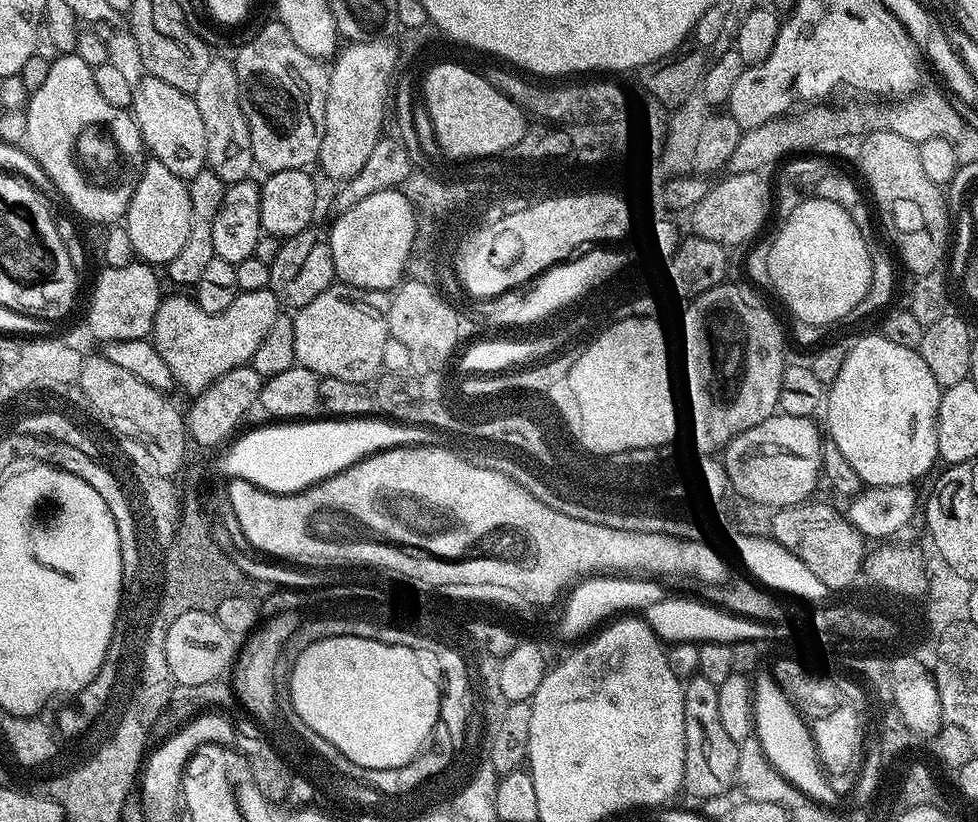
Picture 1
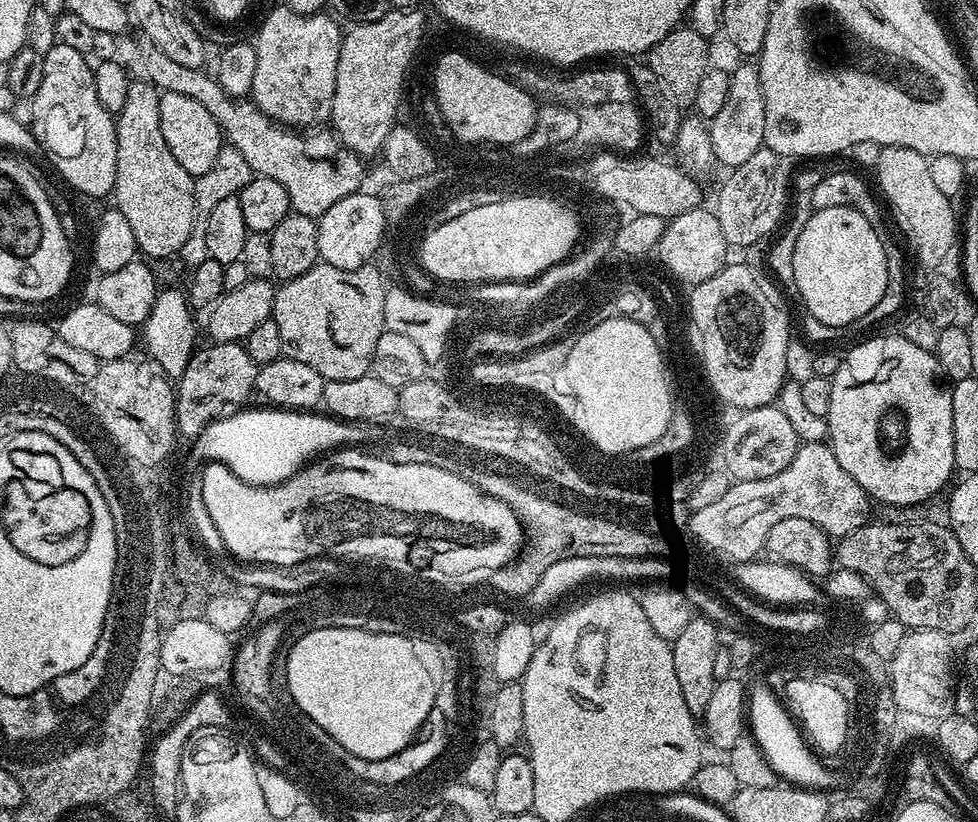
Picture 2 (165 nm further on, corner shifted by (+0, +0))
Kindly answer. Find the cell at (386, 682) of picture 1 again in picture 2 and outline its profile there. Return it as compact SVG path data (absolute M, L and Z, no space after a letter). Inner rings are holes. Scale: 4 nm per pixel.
M314 628L305 631L292 644L296 677L294 691L302 698L303 708L316 717L321 726L344 741L362 759L388 759L401 753L414 740L416 731L433 715L436 707L436 682L415 656L407 636L367 632L364 629Z

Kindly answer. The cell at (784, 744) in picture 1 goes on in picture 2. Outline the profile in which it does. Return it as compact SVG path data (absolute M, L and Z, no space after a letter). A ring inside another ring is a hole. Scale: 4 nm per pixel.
M764 684L756 685L748 694L748 726L751 737L759 744L759 748L768 759L769 764L779 779L797 787L808 787L809 784L830 784L836 778L818 766L818 762L810 756L807 739L803 736L799 725L791 717L789 709L781 699Z

